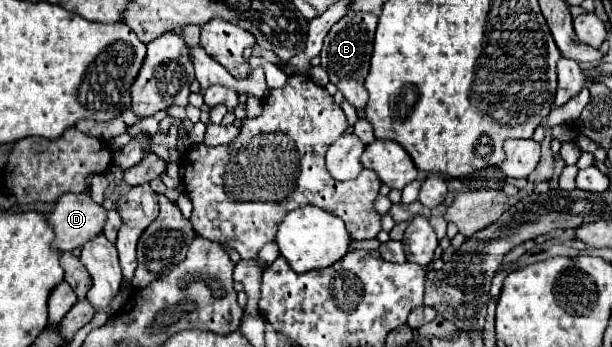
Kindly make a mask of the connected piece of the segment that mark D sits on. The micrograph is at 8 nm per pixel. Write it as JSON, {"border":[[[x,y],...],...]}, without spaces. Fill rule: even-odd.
{"border":[[[66,193],[58,199],[54,213],[48,215],[56,231],[54,245],[60,251],[82,247],[90,237],[104,231],[108,211],[96,203],[90,193]]]}

